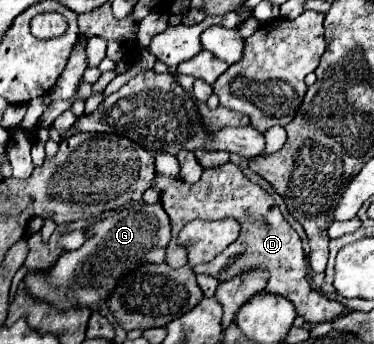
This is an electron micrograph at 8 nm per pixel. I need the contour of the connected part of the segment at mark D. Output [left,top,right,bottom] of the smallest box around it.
[152,162,346,324]

